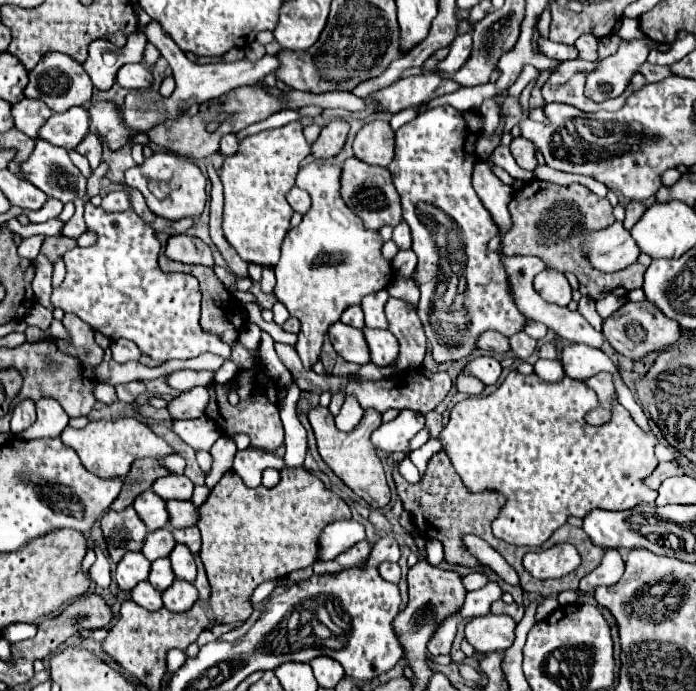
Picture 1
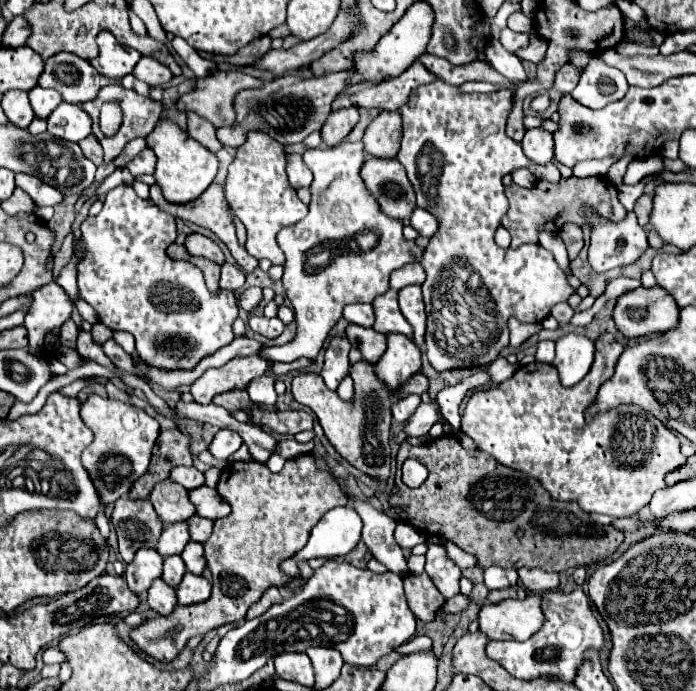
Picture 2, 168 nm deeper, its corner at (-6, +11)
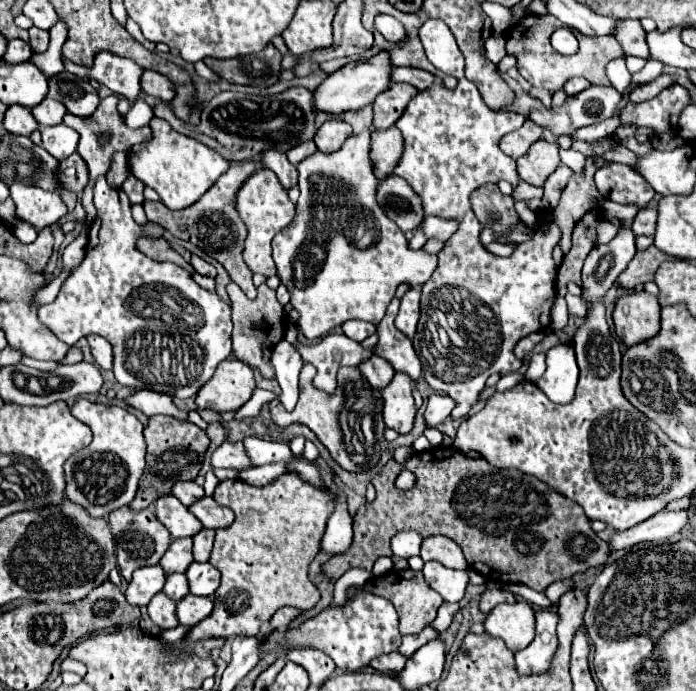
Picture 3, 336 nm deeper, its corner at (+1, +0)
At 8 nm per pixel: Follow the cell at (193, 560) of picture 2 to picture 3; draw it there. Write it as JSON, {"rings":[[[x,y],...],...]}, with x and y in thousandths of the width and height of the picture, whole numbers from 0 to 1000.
{"rings":[[[274,815],[269,823],[269,838],[274,847],[277,861],[300,864],[315,849],[315,826],[303,815]]]}

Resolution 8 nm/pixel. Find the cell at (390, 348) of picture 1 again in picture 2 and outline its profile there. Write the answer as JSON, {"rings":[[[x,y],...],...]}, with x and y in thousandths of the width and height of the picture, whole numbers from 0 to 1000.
{"rings":[[[557,483],[557,504],[552,515],[540,524],[537,535],[552,556],[566,564],[575,562],[592,541],[603,535],[603,504],[586,492],[586,486]]]}

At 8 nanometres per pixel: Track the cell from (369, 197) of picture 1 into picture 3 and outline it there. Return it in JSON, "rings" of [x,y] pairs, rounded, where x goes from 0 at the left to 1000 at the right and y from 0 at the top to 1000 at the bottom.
{"rings":[[[559,253],[553,265],[547,265],[542,274],[542,294],[579,337],[602,331],[605,317],[611,314],[602,282],[570,253]]]}

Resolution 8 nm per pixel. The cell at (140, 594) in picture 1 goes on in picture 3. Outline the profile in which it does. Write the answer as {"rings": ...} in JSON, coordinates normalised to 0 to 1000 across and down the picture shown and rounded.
{"rings":[[[226,858],[217,867],[217,873],[211,876],[211,884],[214,884],[214,893],[220,896],[220,902],[228,904],[231,910],[251,910],[257,904],[251,878],[254,878],[254,873],[249,867],[243,867],[237,858]]]}

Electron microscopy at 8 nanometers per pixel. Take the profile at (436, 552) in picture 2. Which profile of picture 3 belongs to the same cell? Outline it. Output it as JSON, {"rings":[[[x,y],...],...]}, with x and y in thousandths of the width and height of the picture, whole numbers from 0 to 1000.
{"rings":[[[616,812],[608,821],[611,841],[625,852],[639,870],[662,870],[668,849],[674,847],[674,823],[642,823],[628,812]]]}

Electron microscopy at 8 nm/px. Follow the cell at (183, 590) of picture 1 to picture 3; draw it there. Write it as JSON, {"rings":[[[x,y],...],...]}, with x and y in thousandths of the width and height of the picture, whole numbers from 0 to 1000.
{"rings":[[[269,861],[254,873],[254,893],[257,902],[266,907],[280,907],[286,899],[300,893],[306,884],[306,870],[300,864]]]}

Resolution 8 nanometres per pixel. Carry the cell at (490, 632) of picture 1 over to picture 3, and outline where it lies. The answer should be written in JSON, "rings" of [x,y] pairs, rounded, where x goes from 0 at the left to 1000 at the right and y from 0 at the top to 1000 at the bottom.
{"rings":[[[751,867],[737,876],[714,876],[697,896],[697,913],[720,922],[743,945],[769,922],[769,884]]]}

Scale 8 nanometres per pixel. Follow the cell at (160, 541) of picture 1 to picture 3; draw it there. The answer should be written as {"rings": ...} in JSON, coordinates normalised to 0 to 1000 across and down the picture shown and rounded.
{"rings":[[[272,777],[266,780],[254,780],[249,783],[249,789],[243,792],[243,797],[231,806],[231,821],[237,823],[237,829],[266,829],[272,815],[277,815],[277,783]]]}

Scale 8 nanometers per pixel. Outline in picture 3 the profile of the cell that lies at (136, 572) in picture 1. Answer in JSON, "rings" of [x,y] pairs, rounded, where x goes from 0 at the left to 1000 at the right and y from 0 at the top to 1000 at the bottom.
{"rings":[[[220,818],[220,821],[203,821],[191,829],[191,841],[185,844],[182,855],[180,855],[180,864],[188,876],[211,876],[220,861],[226,861],[234,847],[237,847],[237,826],[231,818]]]}

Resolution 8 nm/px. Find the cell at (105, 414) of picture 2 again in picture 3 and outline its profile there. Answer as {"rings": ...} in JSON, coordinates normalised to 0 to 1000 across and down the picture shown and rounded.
{"rings":[[[111,577],[102,598],[131,618],[134,635],[102,667],[93,667],[93,716],[122,734],[128,745],[154,748],[159,740],[185,731],[197,713],[197,699],[208,679],[205,612],[177,589],[131,583],[125,577]]]}

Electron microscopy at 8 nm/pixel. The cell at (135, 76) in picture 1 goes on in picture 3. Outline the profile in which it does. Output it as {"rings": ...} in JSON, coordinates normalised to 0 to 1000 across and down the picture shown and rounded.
{"rings":[[[208,103],[203,111],[203,126],[211,137],[220,137],[220,140],[234,143],[234,146],[246,146],[251,140],[249,120],[226,103]]]}

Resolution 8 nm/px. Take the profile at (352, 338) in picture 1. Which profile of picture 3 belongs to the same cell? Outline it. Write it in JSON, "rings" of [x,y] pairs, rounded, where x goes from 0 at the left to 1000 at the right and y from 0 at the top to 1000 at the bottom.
{"rings":[[[533,517],[530,522],[516,528],[519,540],[527,546],[527,551],[533,554],[536,563],[550,563],[556,560],[556,554],[562,554],[568,534],[562,531],[562,525],[556,520],[547,517]]]}

